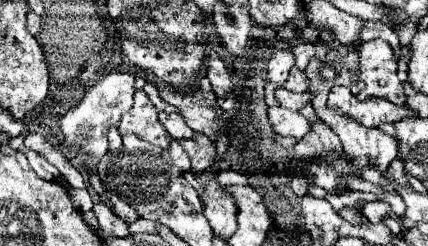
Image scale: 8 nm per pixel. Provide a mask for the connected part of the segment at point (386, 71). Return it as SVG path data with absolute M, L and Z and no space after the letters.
M373 39L359 45L357 77L365 83L365 89L357 95L361 101L383 97L395 105L405 103L403 83L397 77L397 57L387 41Z

